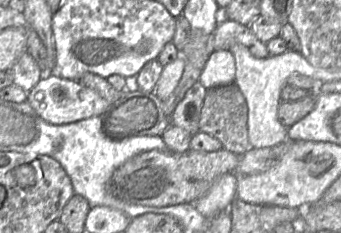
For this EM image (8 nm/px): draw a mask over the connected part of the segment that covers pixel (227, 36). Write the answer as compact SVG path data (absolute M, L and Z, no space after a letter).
M221 17L212 36L215 50L229 50L233 44L240 43L256 58L262 59L269 56L266 44L254 35L249 25Z

